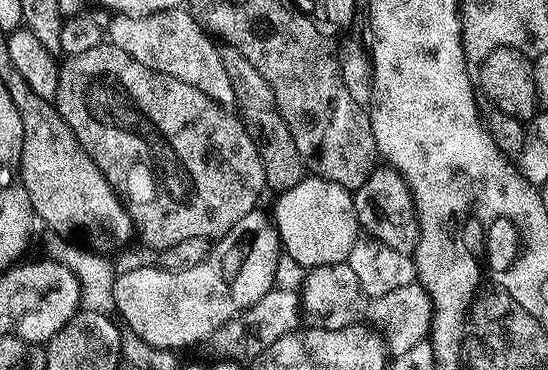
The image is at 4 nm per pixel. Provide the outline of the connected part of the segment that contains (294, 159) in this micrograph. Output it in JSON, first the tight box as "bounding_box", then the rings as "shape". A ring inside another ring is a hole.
{"bounding_box":[219,44,309,192],"shape":[[[226,44],[219,46],[221,64],[225,64],[225,72],[229,72],[229,84],[233,88],[234,109],[243,120],[252,138],[259,143],[261,164],[265,168],[266,189],[282,192],[301,184],[301,180],[308,177],[309,171],[301,152],[297,152],[297,144],[293,144],[293,132],[285,124],[281,112],[277,108],[277,100],[273,96],[273,88],[269,88],[269,80],[237,52],[237,48]]]}

